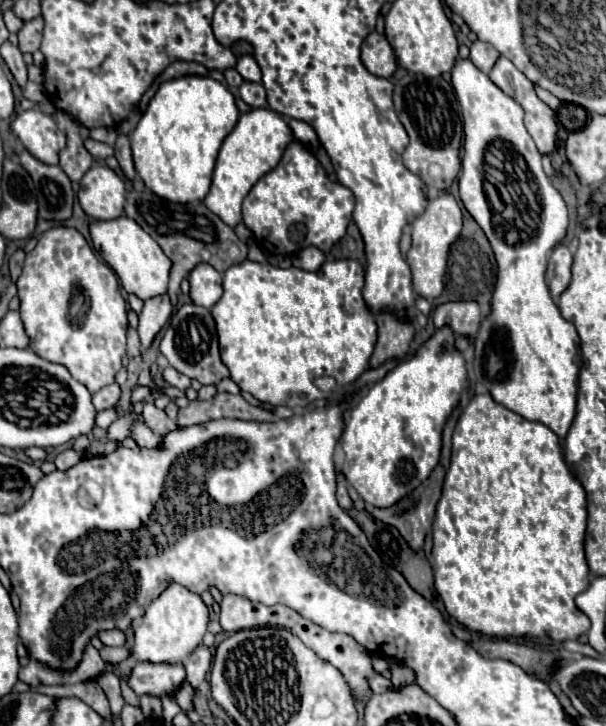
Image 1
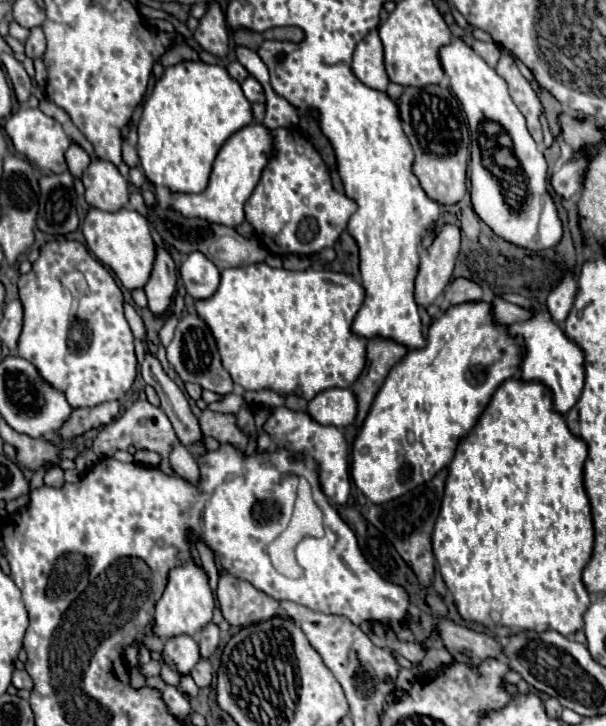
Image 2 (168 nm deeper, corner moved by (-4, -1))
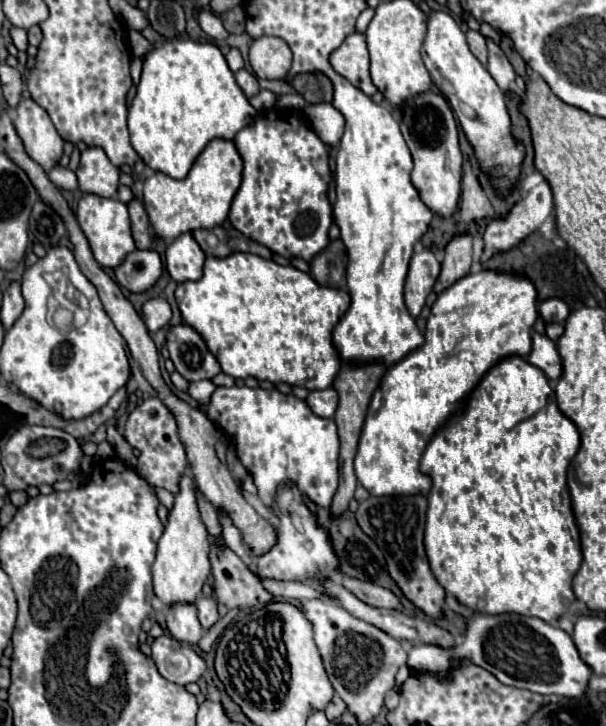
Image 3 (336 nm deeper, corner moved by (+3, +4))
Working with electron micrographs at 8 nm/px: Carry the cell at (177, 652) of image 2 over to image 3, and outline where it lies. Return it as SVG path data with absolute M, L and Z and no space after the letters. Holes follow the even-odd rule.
M173 603L167 611L167 629L171 635L187 645L195 645L203 637L203 627L197 619L193 603Z

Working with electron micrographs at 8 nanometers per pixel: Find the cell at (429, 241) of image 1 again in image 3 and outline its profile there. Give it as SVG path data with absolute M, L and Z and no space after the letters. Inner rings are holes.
M423 249L421 253L413 255L405 281L405 305L413 317L421 313L425 299L439 277L439 269L441 265L435 259L433 251Z

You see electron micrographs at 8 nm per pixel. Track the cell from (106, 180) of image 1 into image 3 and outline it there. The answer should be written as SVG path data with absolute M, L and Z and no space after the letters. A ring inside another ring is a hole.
M87 147L81 153L79 169L75 171L79 189L99 197L115 197L119 185L119 169L107 159L101 147Z

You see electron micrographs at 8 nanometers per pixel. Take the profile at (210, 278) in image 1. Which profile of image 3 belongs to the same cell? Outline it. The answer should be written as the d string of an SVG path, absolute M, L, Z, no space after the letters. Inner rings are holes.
M193 233L179 235L165 251L165 263L169 275L177 281L197 281L203 275L205 253L193 239Z

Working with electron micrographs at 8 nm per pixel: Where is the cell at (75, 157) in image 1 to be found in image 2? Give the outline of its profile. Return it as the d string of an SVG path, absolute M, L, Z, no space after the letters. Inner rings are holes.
M70 142L70 148L66 150L66 164L68 164L68 170L70 174L80 180L84 170L90 166L90 156L86 154L84 148L80 148L76 142Z

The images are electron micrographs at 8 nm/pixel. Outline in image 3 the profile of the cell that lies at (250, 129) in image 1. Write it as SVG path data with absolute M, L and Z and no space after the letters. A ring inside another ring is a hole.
M213 139L201 155L195 159L185 179L171 179L161 171L155 171L143 183L143 203L149 215L151 231L161 239L175 239L181 233L195 229L211 229L227 219L233 195L241 185L243 161L233 141Z

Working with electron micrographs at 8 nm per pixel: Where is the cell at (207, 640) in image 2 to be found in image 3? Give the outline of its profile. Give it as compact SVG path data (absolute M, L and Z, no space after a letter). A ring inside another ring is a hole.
M215 589L211 591L211 595L209 597L205 597L205 595L201 595L201 597L197 597L197 601L195 601L195 605L197 605L197 611L199 611L199 621L201 621L201 625L203 625L203 629L209 629L217 619L219 619L219 611L217 611L217 595L215 595Z

